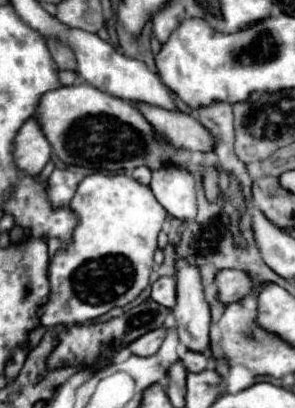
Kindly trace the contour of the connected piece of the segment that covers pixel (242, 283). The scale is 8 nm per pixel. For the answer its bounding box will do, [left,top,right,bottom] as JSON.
[215,269,253,303]

